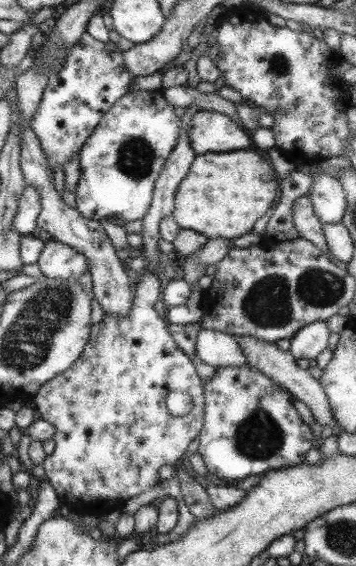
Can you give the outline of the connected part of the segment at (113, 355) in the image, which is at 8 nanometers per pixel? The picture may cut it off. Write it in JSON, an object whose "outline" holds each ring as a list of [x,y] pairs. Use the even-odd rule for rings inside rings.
{"outline":[[[192,105],[186,107],[184,114],[180,116],[182,125],[179,126],[178,141],[155,180],[151,206],[142,218],[142,230],[139,233],[142,236],[142,248],[139,253],[146,260],[146,266],[133,285],[132,306],[123,317],[104,313],[98,323],[92,324],[91,337],[83,346],[80,358],[69,369],[64,370],[62,375],[46,382],[30,400],[35,417],[49,422],[54,427],[51,439],[54,440],[55,449],[44,457],[42,464],[45,478],[55,490],[55,499],[68,507],[70,512],[84,517],[104,516],[114,511],[114,508],[120,508],[122,502],[154,486],[160,481],[158,468],[164,464],[176,464],[176,460],[184,454],[188,442],[199,436],[203,426],[203,380],[196,375],[194,362],[189,356],[174,346],[175,339],[170,338],[171,334],[168,334],[170,328],[166,328],[164,320],[158,318],[158,314],[154,312],[154,302],[160,296],[162,281],[158,280],[156,272],[161,254],[158,250],[158,222],[174,212],[178,184],[188,174],[188,168],[195,160],[196,154],[188,140],[187,130],[198,110],[199,108]],[[172,390],[182,390],[190,394],[194,402],[190,416],[176,418],[168,414],[164,398]]]}

